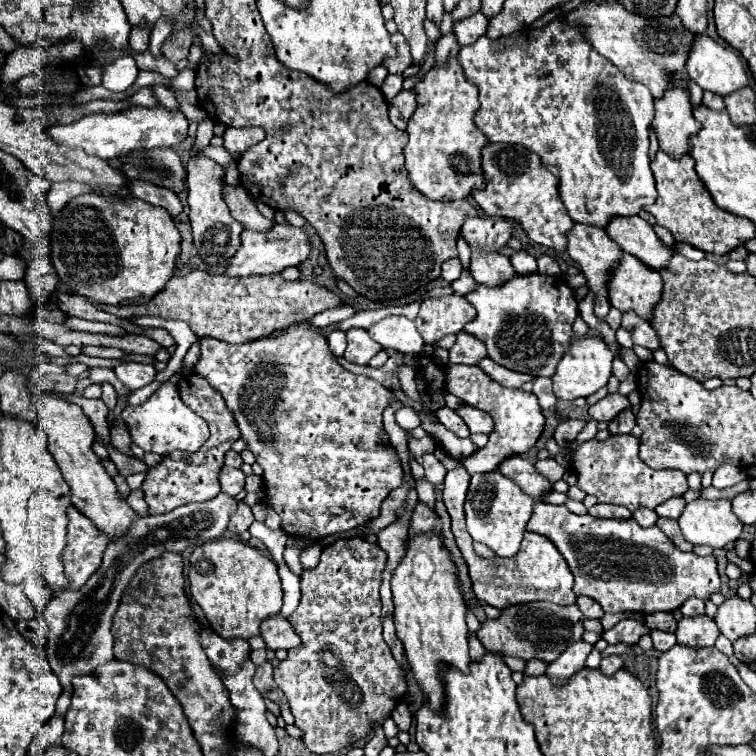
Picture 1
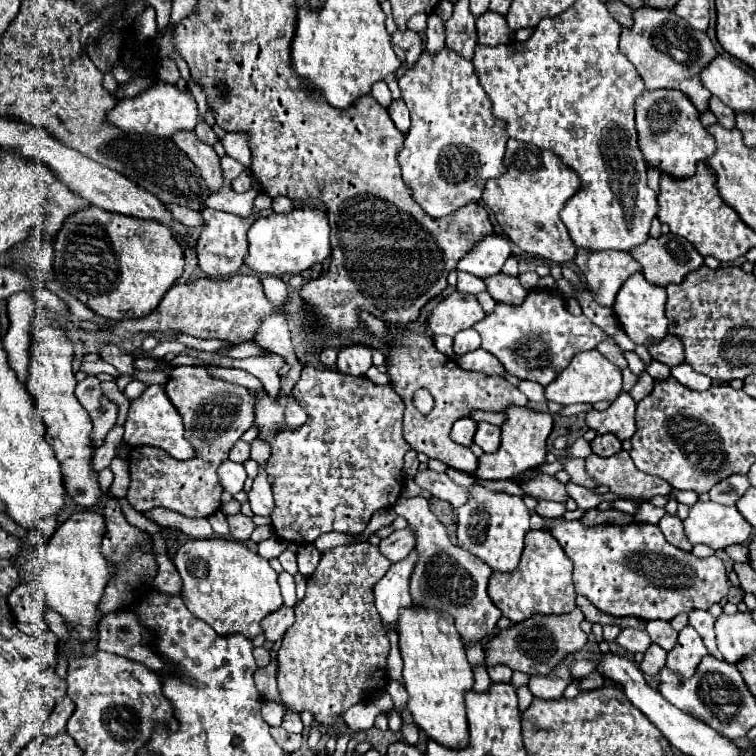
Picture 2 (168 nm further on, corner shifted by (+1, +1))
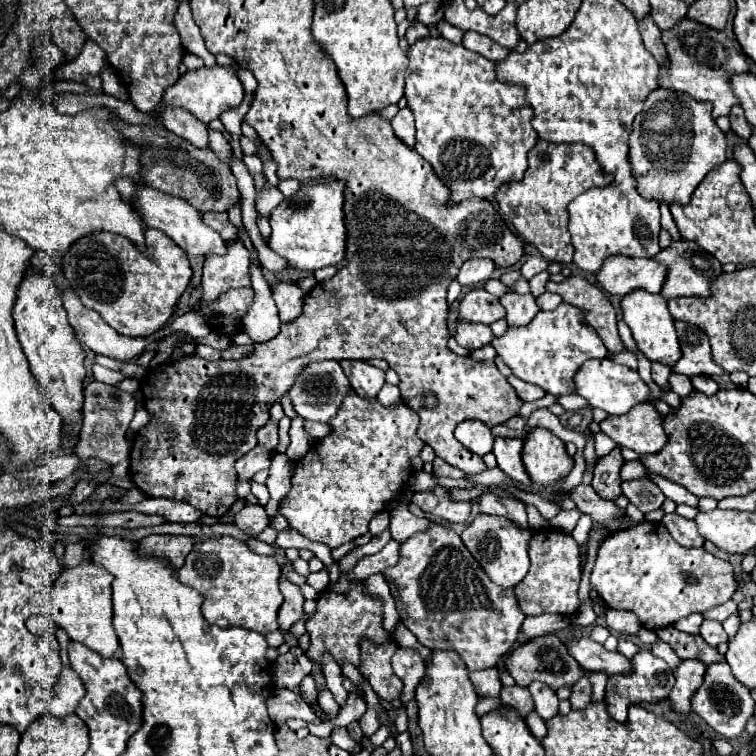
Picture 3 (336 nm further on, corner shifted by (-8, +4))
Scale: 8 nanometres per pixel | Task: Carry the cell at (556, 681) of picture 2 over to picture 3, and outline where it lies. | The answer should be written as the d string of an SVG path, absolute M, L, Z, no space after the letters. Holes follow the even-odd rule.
M532 682L528 686L532 698L534 698L534 708L538 714L548 720L548 716L554 716L558 712L558 696L556 690L544 682Z

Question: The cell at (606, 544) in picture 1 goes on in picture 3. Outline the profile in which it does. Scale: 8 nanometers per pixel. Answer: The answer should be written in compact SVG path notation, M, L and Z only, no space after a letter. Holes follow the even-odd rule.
M646 520L612 532L600 542L590 584L608 608L634 612L648 630L672 626L692 612L724 604L738 588L728 560L720 560L704 548L684 548L662 524Z

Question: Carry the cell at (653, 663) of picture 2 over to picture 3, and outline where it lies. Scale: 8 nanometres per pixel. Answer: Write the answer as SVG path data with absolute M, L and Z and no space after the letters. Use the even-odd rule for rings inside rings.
M650 650L638 652L632 658L632 664L636 664L636 676L610 676L608 684L606 684L608 708L616 720L626 720L628 706L632 706L632 704L658 702L658 700L666 698L672 690L672 684L674 684L674 676L672 676L670 666L662 658L654 656Z

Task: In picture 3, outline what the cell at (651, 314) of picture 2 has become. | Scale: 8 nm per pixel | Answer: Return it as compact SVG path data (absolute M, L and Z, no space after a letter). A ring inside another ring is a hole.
M634 290L632 294L622 298L620 306L624 312L624 322L630 326L638 348L646 354L648 360L662 362L662 364L670 366L680 358L680 344L678 344L678 336L676 336L676 328L674 328L674 318L670 316L666 300L662 294Z

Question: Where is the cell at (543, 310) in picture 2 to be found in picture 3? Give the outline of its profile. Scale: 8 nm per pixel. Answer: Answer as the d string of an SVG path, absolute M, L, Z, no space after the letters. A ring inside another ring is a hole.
M562 302L556 310L544 312L540 310L528 326L508 328L504 336L492 338L490 342L504 364L512 370L514 376L538 384L548 394L572 394L574 384L572 376L580 368L580 364L588 358L604 358L608 356L606 346L602 344L596 330L586 322L586 314L572 304Z

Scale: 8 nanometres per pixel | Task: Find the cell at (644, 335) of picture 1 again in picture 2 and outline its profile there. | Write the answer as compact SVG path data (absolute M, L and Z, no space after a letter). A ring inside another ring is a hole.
M667 335L663 341L649 347L649 353L655 361L661 361L669 367L683 363L683 343L675 335Z

